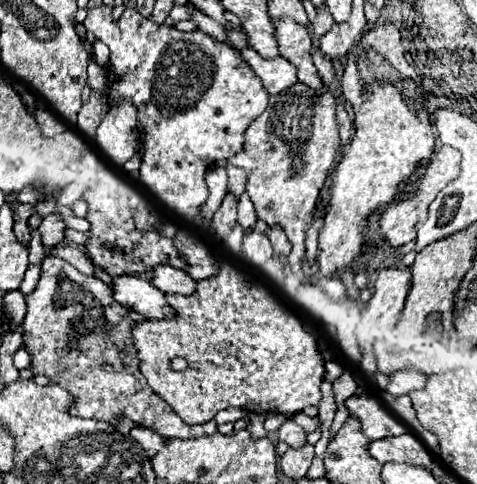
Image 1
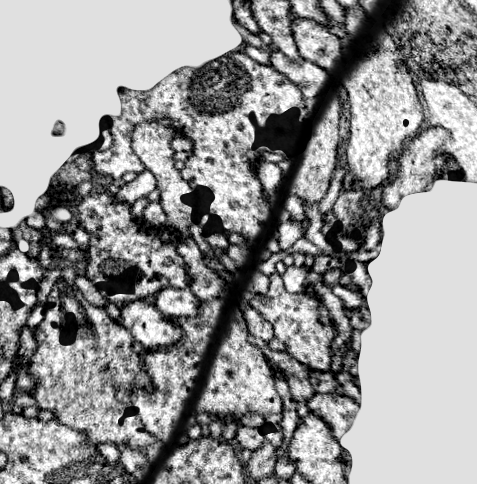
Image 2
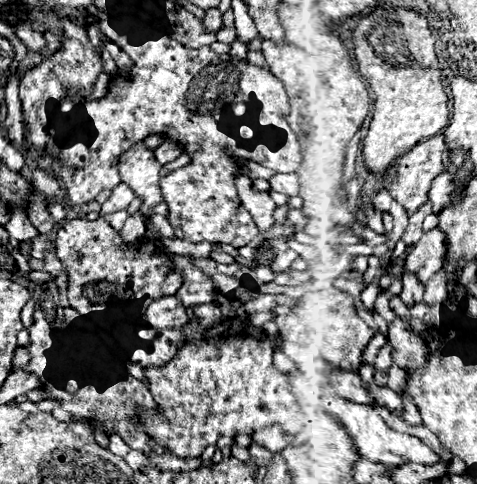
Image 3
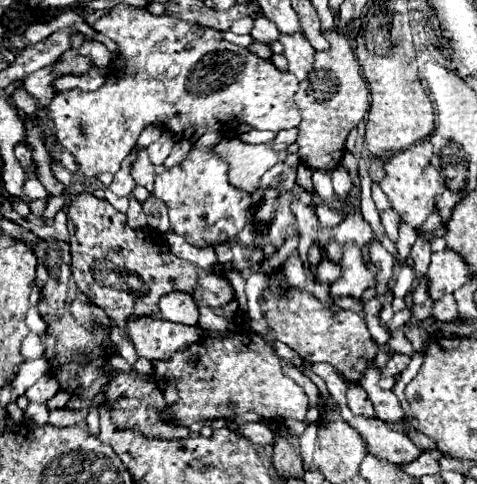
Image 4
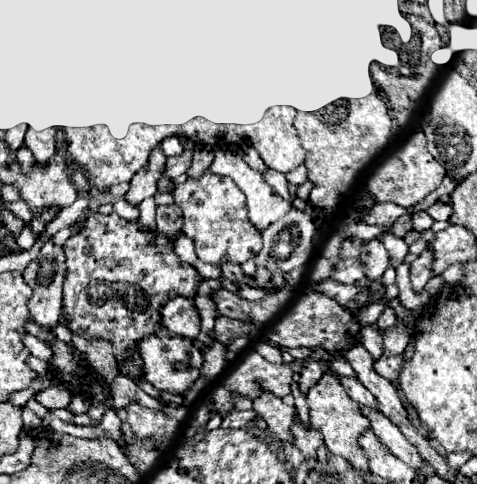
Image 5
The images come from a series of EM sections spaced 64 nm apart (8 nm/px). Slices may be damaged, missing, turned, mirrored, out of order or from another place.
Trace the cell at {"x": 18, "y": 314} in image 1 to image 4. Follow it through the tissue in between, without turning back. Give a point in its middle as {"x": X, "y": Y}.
{"x": 32, "y": 348}

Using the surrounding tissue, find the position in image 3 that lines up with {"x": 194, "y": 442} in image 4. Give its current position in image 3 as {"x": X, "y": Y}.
{"x": 206, "y": 471}

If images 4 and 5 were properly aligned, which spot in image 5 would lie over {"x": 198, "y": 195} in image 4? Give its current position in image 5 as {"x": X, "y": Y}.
{"x": 217, "y": 209}

